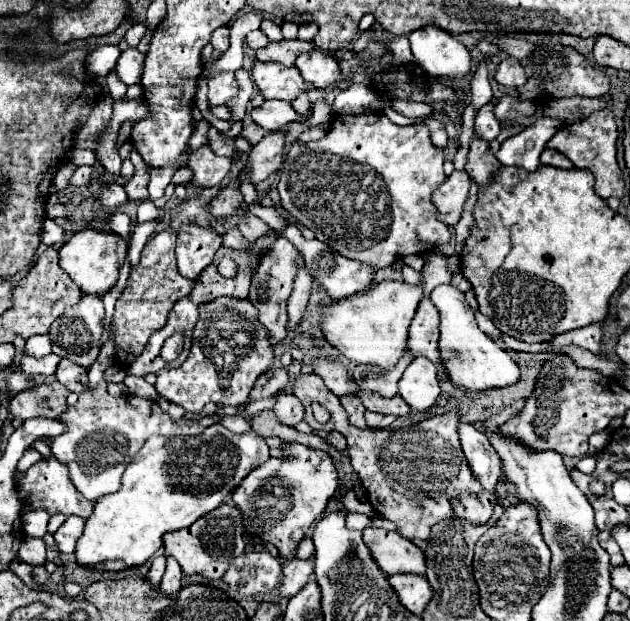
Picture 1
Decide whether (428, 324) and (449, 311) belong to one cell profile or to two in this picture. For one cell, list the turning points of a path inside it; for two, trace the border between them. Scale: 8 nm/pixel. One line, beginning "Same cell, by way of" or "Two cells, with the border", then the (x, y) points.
Two cells, with the border (430, 297), (430, 300), (439, 312), (439, 349), (449, 379)

